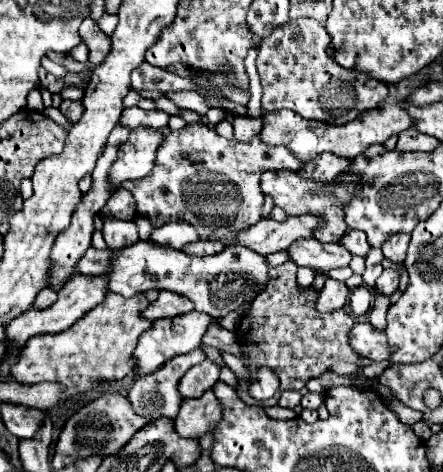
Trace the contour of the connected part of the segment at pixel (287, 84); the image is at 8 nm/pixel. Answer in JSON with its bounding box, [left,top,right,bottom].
[256,18,388,126]

